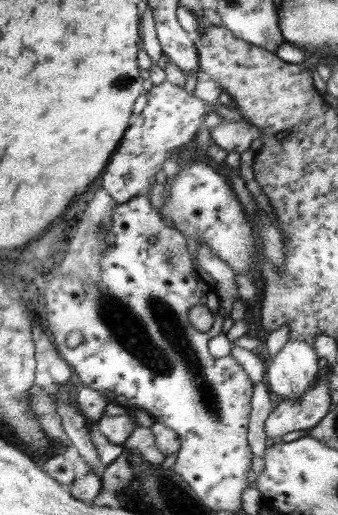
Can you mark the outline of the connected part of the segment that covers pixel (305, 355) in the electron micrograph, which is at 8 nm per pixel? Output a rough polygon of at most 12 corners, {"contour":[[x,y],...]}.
{"contour":[[289,339],[265,371],[272,394],[296,400],[314,386],[312,344]]}

